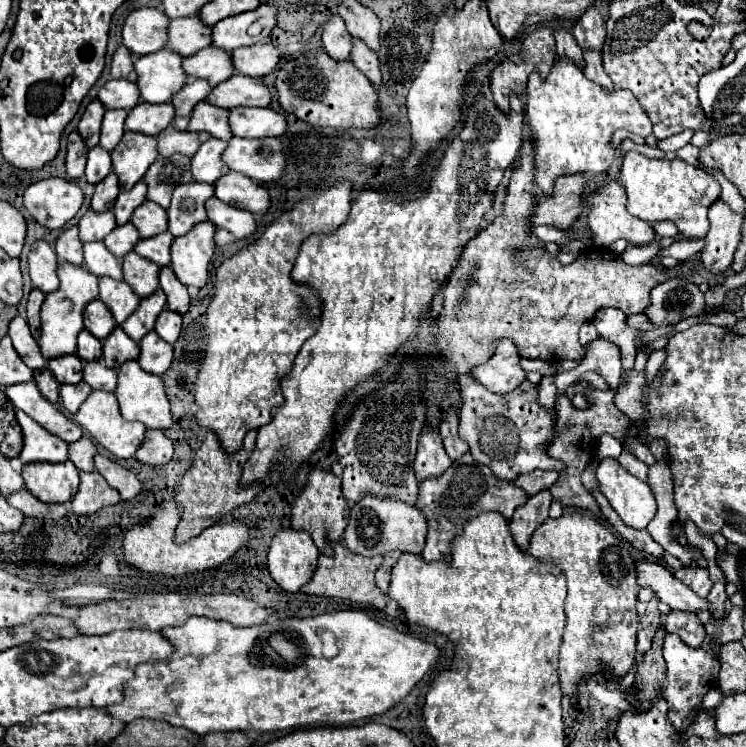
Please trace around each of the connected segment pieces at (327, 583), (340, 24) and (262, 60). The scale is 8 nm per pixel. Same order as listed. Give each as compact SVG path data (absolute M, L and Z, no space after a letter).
M330 541L330 543L332 543L330 547L332 547L334 555L320 553L318 567L316 567L312 579L302 587L302 591L310 593L310 595L342 597L342 599L350 599L356 603L374 605L376 609L382 609L384 613L394 617L398 613L398 603L394 599L390 599L386 593L382 593L374 583L374 573L382 565L382 557L364 557L358 553L352 553L342 541Z
M330 15L328 21L322 25L322 45L324 51L338 61L350 59L350 47L352 47L352 35L346 31L344 21L340 15Z
M250 45L244 49L234 49L232 53L232 67L236 73L260 79L264 75L268 75L270 71L274 71L274 67L278 65L282 53L272 47L272 45Z

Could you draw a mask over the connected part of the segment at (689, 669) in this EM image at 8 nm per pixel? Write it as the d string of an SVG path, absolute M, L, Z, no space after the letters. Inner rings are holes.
M666 635L664 637L664 659L666 659L666 687L664 687L664 699L668 701L668 719L676 729L684 727L686 717L690 715L690 711L694 707L698 707L702 703L702 697L716 687L716 677L720 671L720 663L718 659L704 651L704 649L692 649L688 645L684 645L684 641L676 635Z

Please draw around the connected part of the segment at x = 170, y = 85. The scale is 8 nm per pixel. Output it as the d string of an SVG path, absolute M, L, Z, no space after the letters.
M166 47L158 53L138 57L134 63L138 73L138 91L146 103L168 103L170 97L186 83L182 57Z

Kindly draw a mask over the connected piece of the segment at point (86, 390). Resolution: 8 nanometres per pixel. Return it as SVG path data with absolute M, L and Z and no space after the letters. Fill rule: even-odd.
M80 381L76 385L60 385L60 397L62 397L62 405L68 413L76 413L78 407L82 405L82 401L90 395L90 385Z

